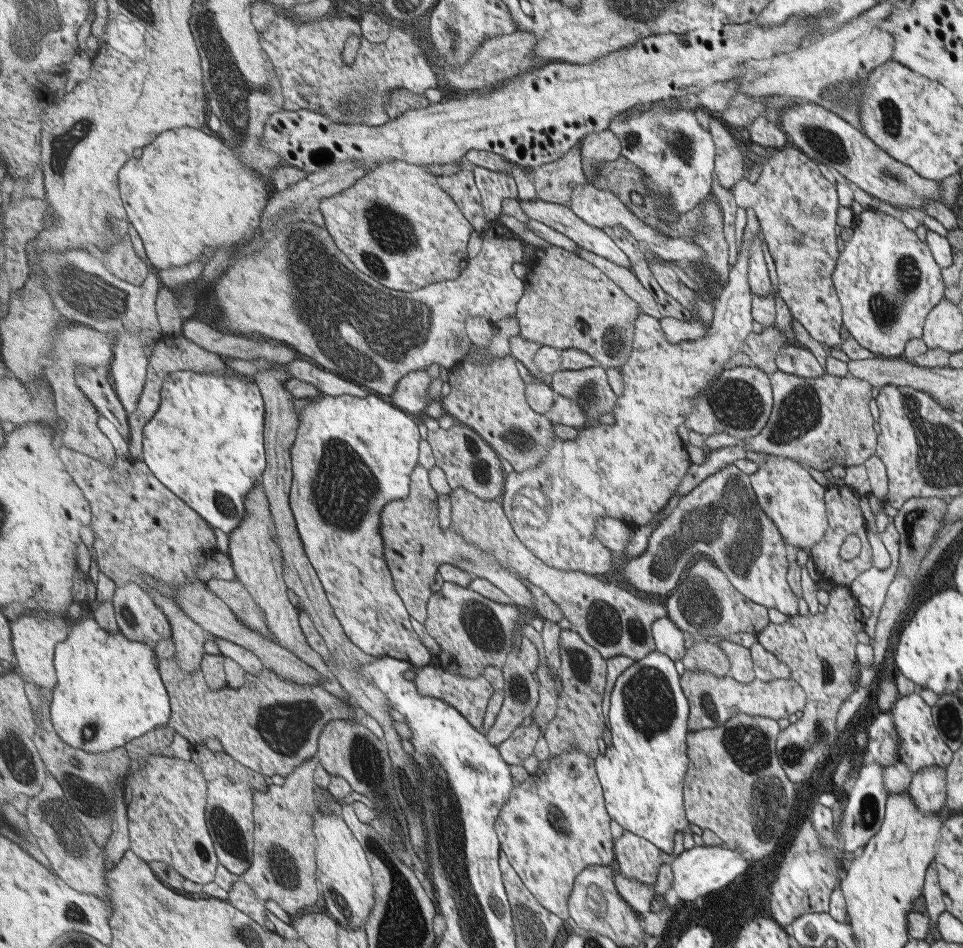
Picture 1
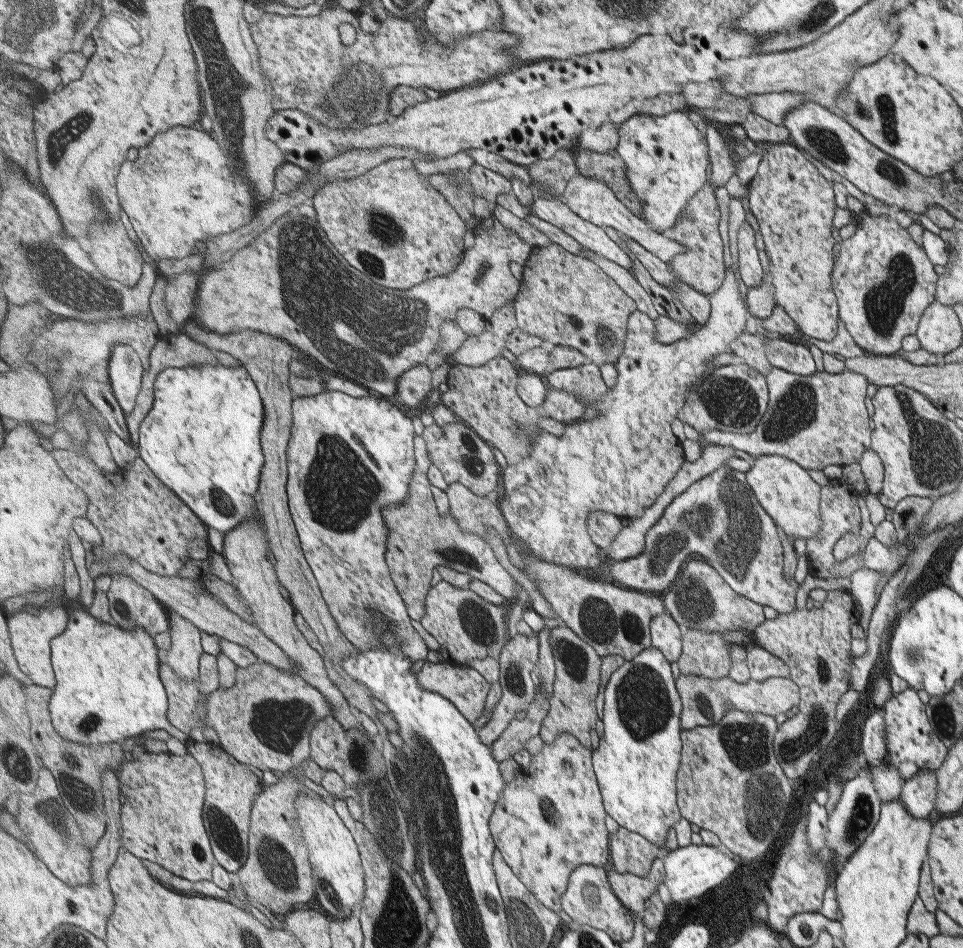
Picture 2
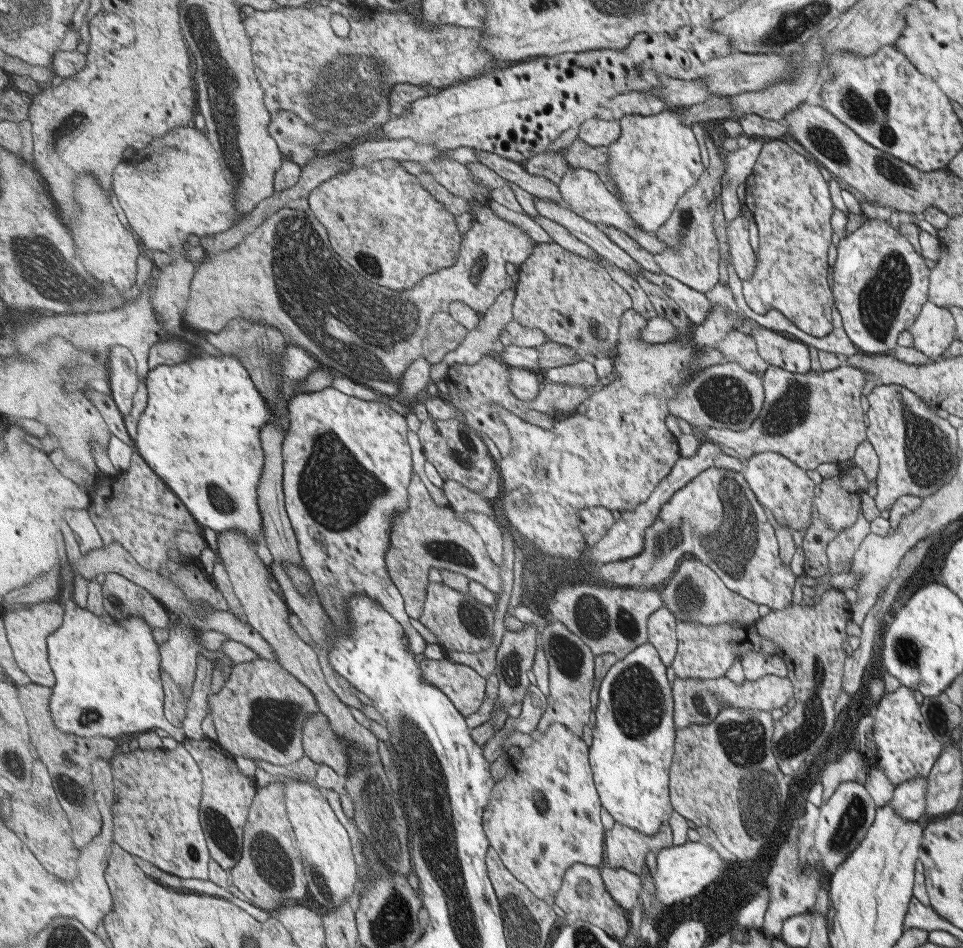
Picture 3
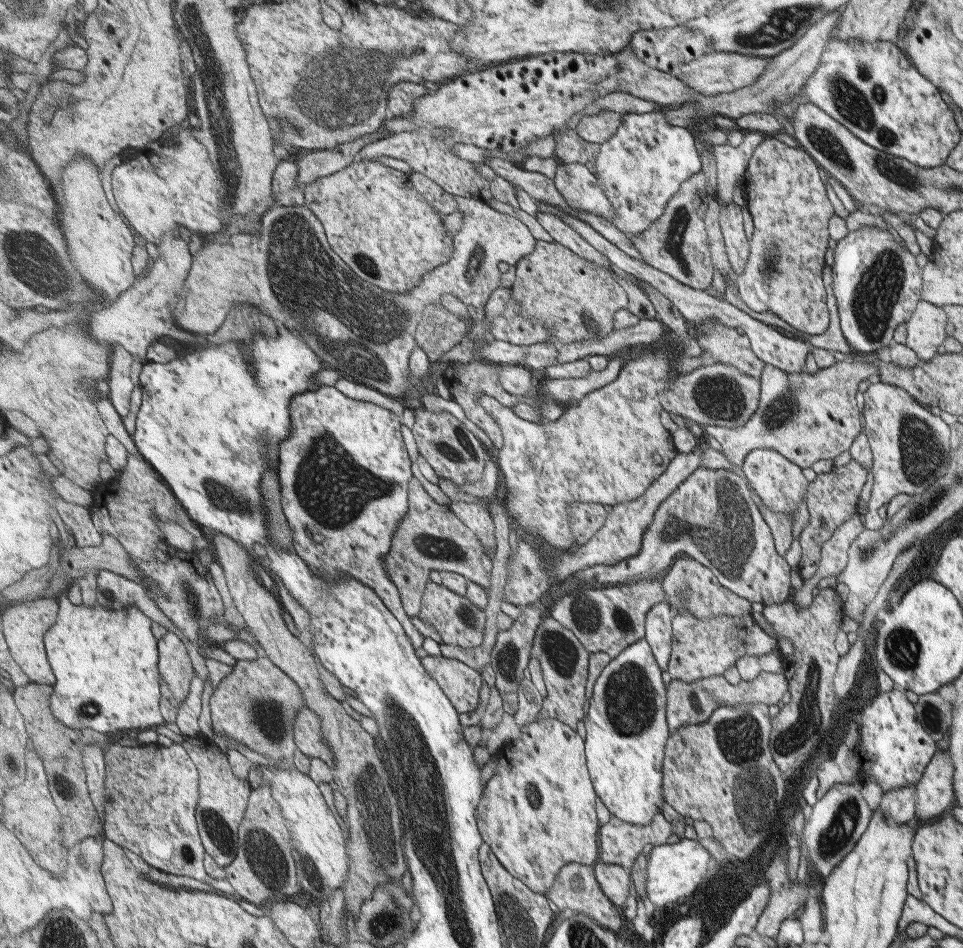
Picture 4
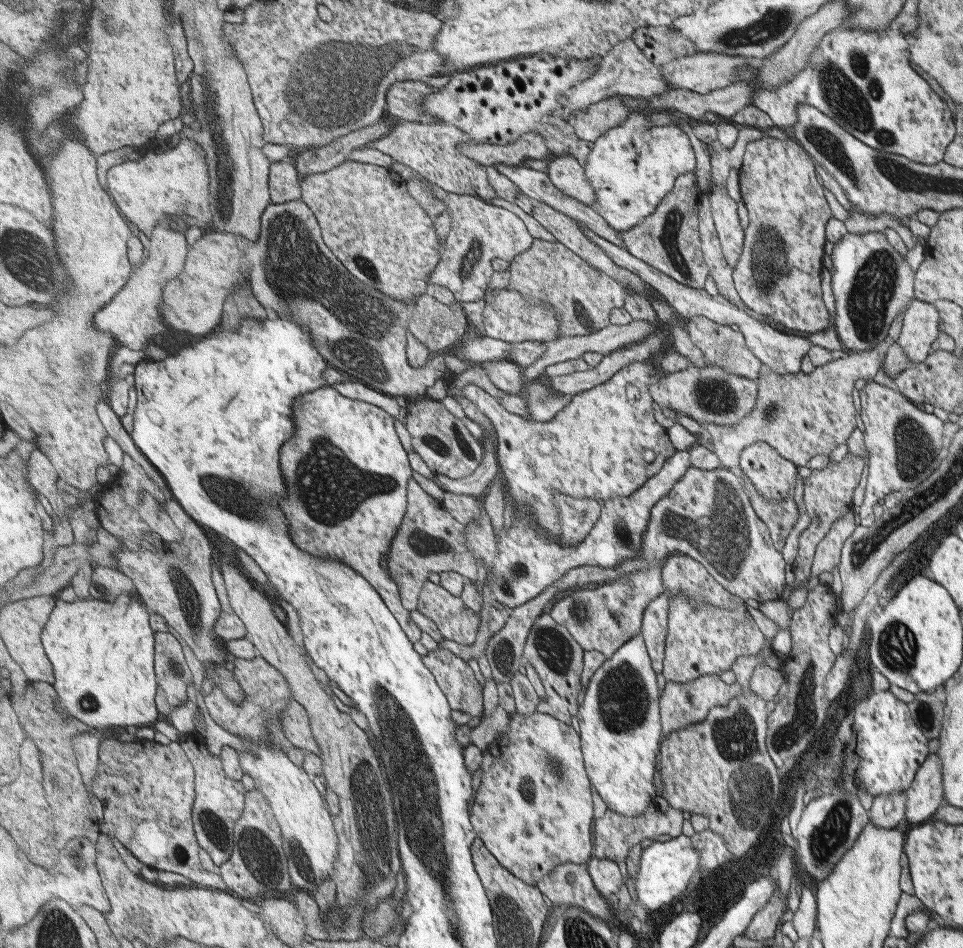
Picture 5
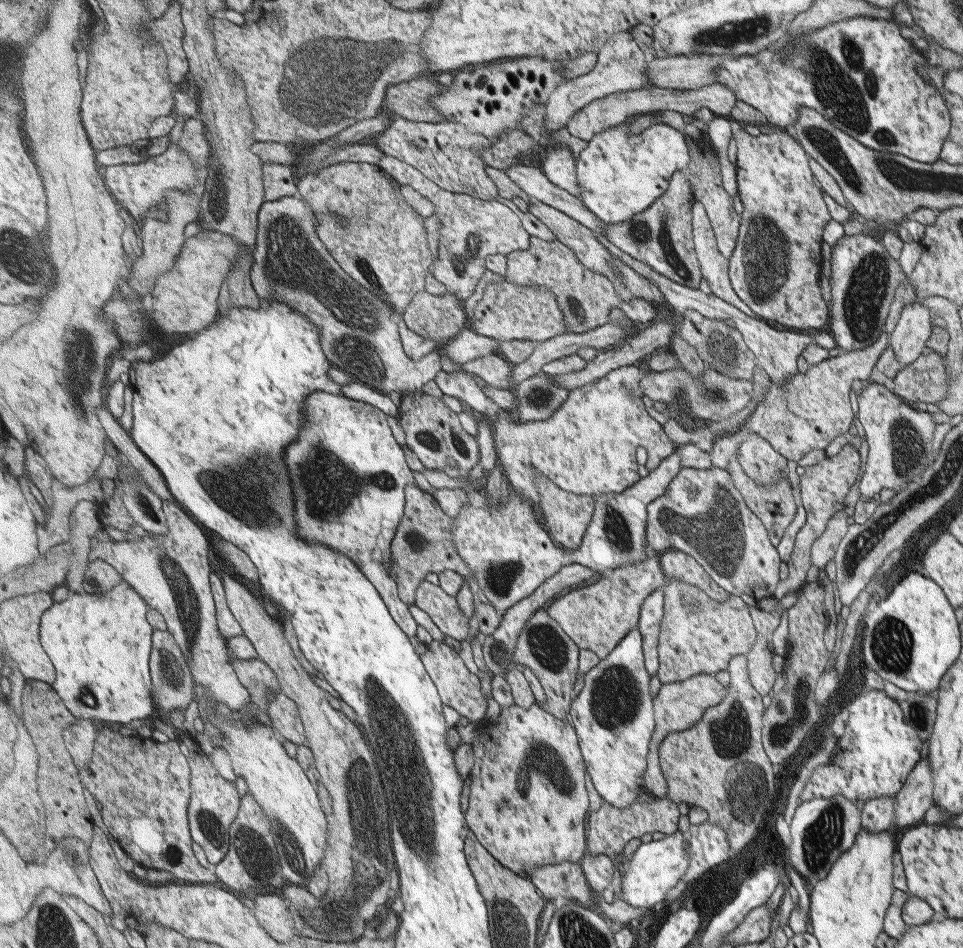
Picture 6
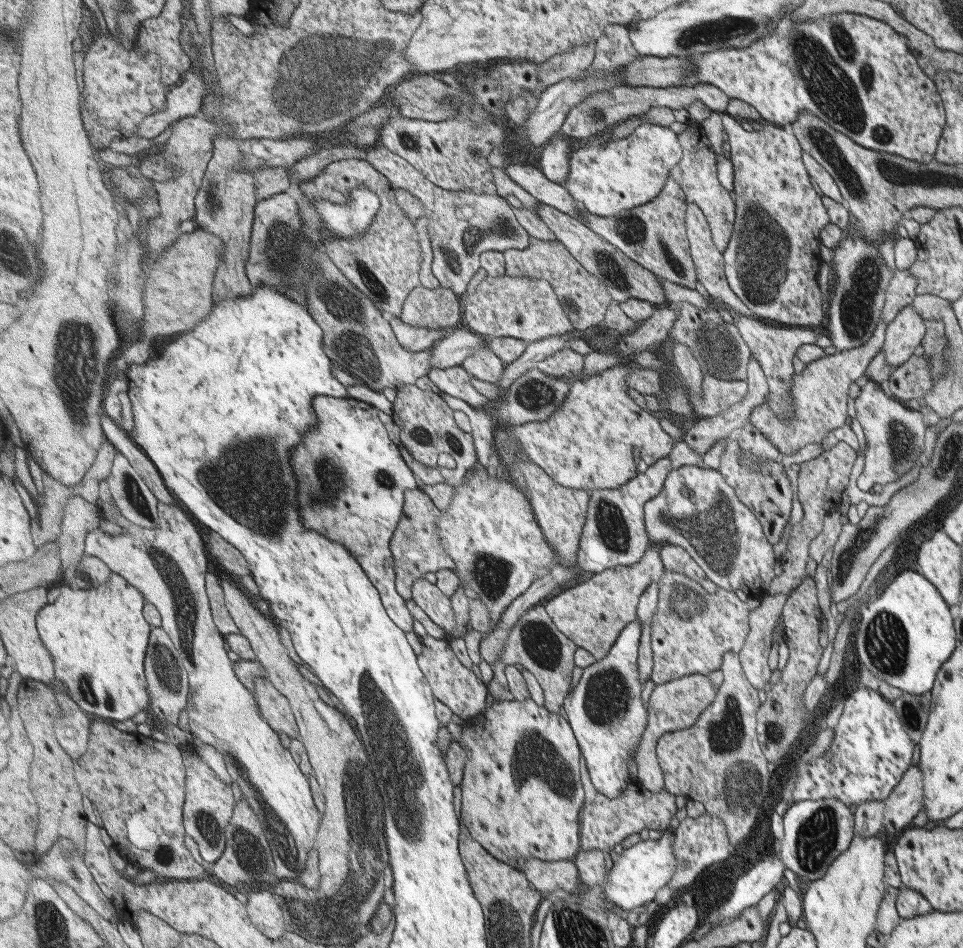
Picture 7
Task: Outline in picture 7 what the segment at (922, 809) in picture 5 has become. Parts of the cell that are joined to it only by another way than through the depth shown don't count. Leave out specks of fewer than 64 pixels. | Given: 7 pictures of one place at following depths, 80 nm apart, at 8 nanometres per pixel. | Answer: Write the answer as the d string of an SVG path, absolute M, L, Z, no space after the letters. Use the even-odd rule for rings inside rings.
M915 765L902 775L894 790L881 800L883 807L882 829L887 835L898 835L907 828L921 810L924 801L922 774Z

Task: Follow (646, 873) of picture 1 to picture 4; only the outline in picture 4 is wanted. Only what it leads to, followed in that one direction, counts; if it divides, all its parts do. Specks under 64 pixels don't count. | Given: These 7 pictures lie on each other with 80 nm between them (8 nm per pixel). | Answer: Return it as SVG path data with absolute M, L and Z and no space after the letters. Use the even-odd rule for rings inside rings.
M611 814L611 819L601 830L603 862L621 865L630 870L635 866L635 858L645 844L665 844L671 834L681 838L684 822L683 819L678 819L678 822L672 825L663 820L663 816L659 816L659 820L651 824L651 828L641 828Z

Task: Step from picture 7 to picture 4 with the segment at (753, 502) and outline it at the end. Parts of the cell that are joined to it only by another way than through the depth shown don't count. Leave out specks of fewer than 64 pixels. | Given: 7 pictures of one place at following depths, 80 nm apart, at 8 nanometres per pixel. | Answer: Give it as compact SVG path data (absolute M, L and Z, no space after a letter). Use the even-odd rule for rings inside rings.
M751 494L751 498L753 498L753 502L756 504L758 511L761 512L761 516L766 522L766 525L770 528L777 554L784 557L792 540L791 520L795 518L795 512L792 512L792 514L771 512L769 508L759 500L759 497L756 494Z

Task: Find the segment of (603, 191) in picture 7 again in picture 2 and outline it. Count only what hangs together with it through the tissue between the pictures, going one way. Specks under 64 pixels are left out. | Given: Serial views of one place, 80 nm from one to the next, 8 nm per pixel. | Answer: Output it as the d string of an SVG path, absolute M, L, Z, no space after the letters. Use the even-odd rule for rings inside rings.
M683 111L663 116L636 115L619 126L620 142L616 151L628 166L637 212L653 230L662 233L674 226L687 201L706 184L708 151L705 136L697 132L687 112Z

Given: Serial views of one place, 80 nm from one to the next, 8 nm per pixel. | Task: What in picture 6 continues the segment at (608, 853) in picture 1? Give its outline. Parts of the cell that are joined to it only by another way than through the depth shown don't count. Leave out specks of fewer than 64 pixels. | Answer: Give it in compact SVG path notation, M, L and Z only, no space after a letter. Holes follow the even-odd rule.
M513 704L503 708L502 719L496 720L496 723L492 724L492 735L488 735L488 728L486 728L482 739L477 744L473 744L474 751L477 754L477 764L475 764L475 770L469 774L471 781L469 785L470 793L468 795L468 807L465 812L467 824L471 828L471 833L475 834L475 837L483 843L483 848L490 850L493 858L497 858L503 866L509 868L509 870L514 870L523 878L528 878L529 873L535 870L536 866L561 864L565 861L579 863L586 856L588 836L585 836L585 824L587 824L587 814L589 814L591 804L589 804L589 794L587 794L587 788L585 788L587 772L585 772L584 756L581 754L581 748L579 748L580 740L577 733L576 728L571 726L569 722L553 716L546 709L542 709L540 704L533 705L529 710Z

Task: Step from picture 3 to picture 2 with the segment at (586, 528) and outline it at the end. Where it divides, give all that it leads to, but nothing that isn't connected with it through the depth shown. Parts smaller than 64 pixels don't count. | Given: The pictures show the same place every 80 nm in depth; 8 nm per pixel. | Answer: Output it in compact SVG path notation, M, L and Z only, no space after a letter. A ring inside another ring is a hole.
M602 510L591 512L588 521L590 535L593 537L595 544L603 550L607 550L609 546L613 545L613 541L620 536L624 525L622 517Z

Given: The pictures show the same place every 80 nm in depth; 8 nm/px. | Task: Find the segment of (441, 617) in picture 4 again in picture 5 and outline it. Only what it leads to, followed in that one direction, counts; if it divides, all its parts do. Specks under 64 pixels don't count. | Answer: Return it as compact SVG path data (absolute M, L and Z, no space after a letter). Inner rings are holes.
M428 581L420 595L418 610L437 624L447 640L471 645L477 640L482 616L463 601L440 584Z

